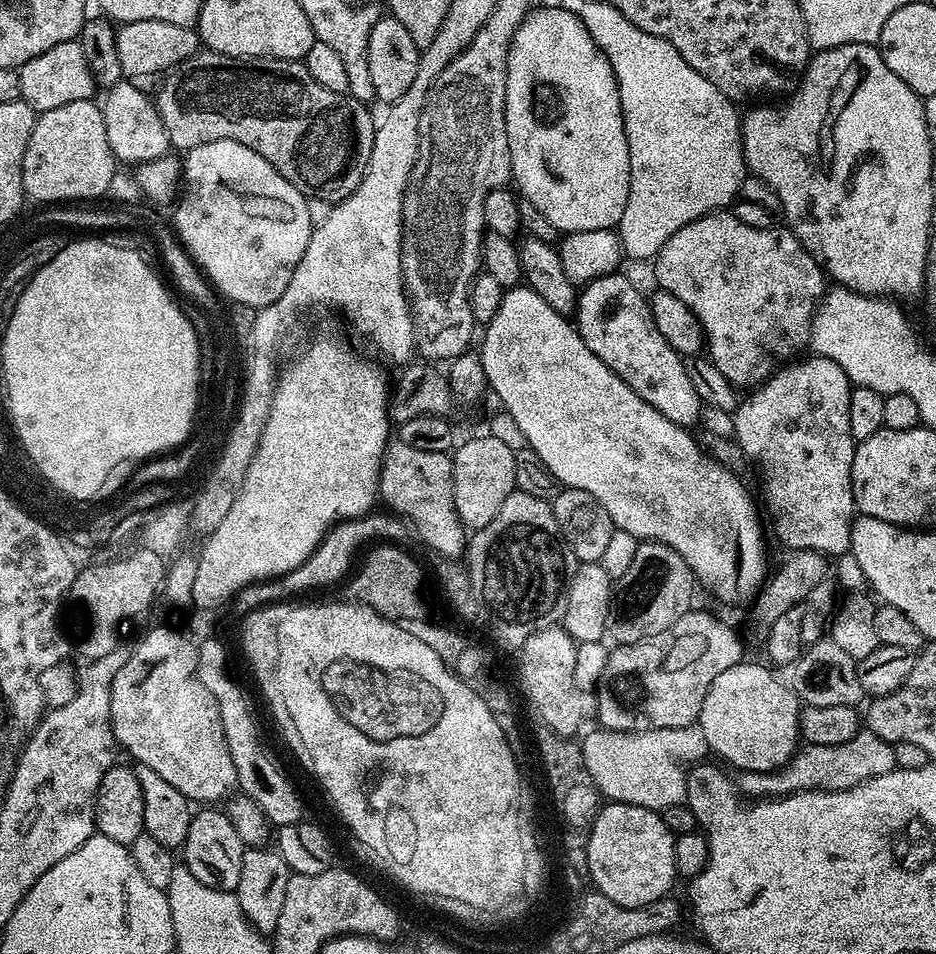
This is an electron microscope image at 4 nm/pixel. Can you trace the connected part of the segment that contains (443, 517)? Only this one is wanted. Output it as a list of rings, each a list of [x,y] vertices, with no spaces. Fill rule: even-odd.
[[[399,438],[393,439],[384,450],[384,459],[380,462],[380,491],[381,501],[385,500],[397,517],[407,518],[416,527],[416,532],[436,552],[444,556],[459,557],[463,551],[463,522],[458,518],[454,506],[454,486],[452,485],[452,456],[446,452],[434,450],[414,450],[414,446],[406,446]]]

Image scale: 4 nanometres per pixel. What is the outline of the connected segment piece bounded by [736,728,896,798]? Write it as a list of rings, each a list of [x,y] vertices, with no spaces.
[[[867,728],[850,739],[835,746],[803,747],[780,769],[774,772],[740,772],[736,778],[739,791],[748,798],[775,798],[794,792],[852,788],[870,777],[881,776],[896,767],[895,747],[878,738]]]

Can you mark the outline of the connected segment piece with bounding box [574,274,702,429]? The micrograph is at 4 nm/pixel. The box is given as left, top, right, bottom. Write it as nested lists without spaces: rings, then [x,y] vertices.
[[[621,274],[599,276],[579,289],[574,313],[576,331],[586,346],[638,398],[658,410],[670,422],[691,429],[701,423],[702,405],[690,382],[685,357],[674,351],[670,342],[654,326],[651,303]]]

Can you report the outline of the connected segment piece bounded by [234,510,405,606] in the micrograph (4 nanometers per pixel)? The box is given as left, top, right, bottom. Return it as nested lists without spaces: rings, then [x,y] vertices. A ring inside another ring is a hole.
[[[376,510],[371,514],[354,516],[350,520],[341,520],[333,524],[324,533],[324,539],[321,540],[320,545],[297,568],[291,568],[284,575],[270,580],[261,580],[259,584],[246,585],[241,592],[236,593],[235,603],[267,606],[273,602],[284,602],[289,598],[299,597],[296,596],[299,592],[312,592],[315,588],[336,584],[341,579],[340,584],[353,571],[362,550],[367,549],[373,542],[379,541],[381,539],[379,536],[396,536],[403,530],[405,524],[403,519],[387,511],[384,512]]]

